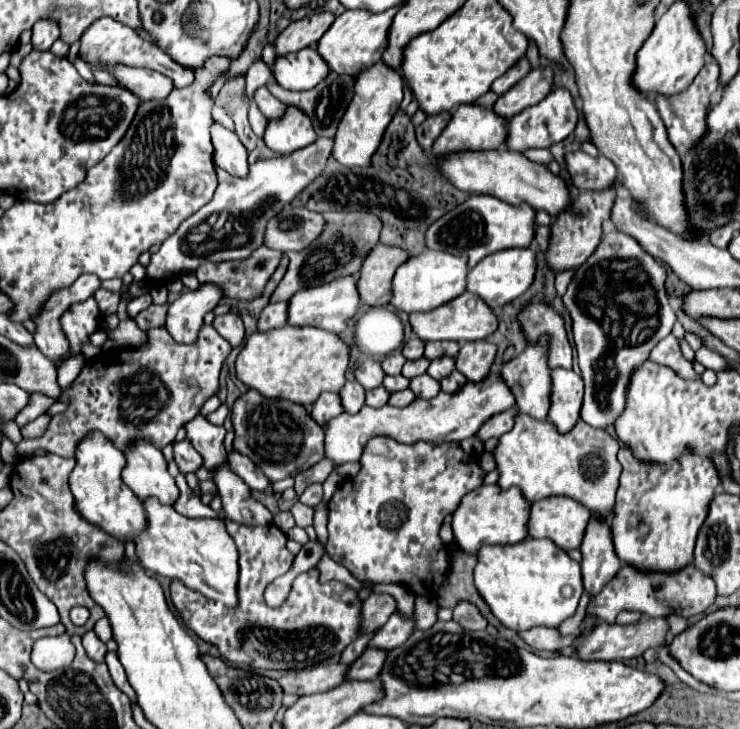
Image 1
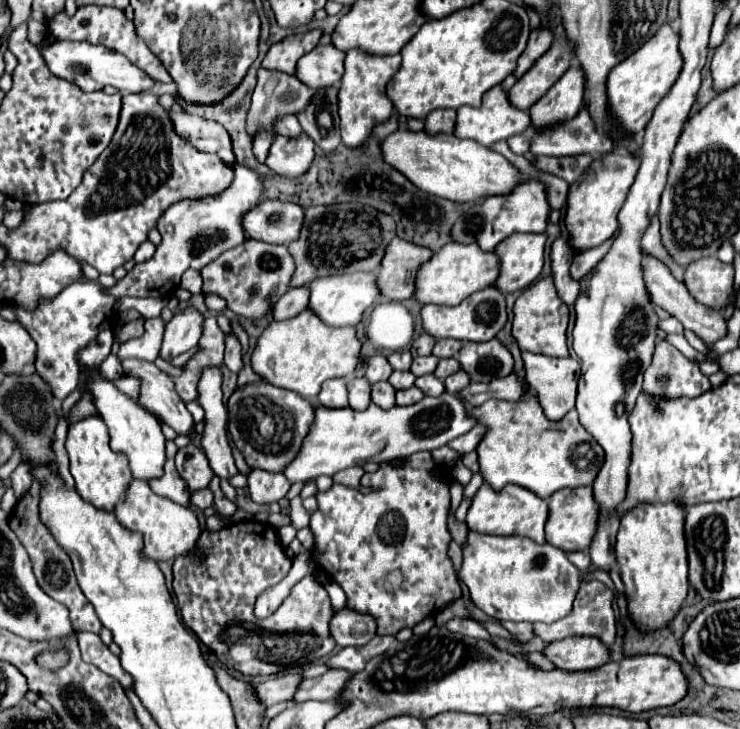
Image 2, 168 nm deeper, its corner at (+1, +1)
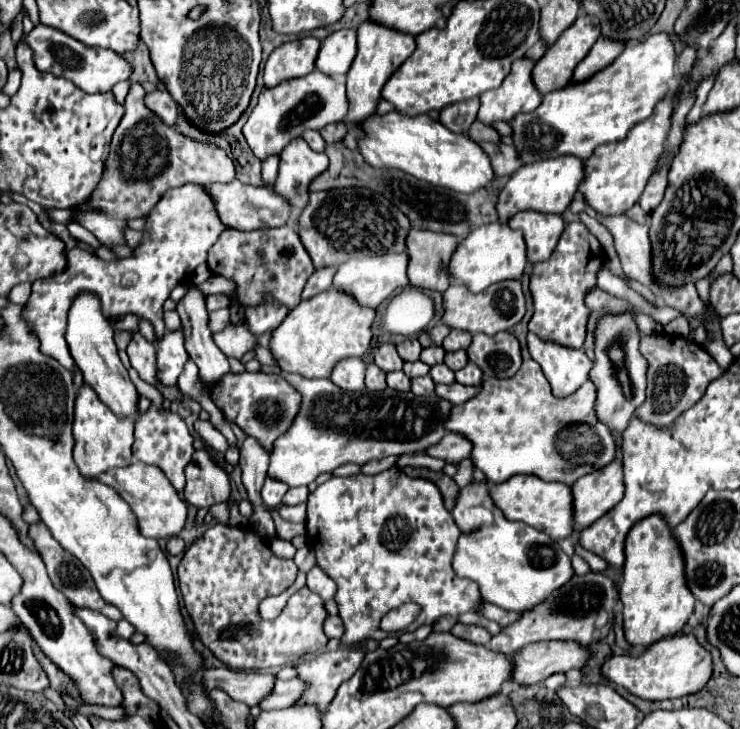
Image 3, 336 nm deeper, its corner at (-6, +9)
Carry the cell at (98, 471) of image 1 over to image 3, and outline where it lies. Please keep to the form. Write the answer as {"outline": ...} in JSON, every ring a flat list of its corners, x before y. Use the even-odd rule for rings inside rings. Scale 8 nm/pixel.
{"outline":[[84,382,76,396,74,408,74,460,80,472,88,478,98,478,104,470,132,464,132,442,134,442,134,422,130,418,116,416,98,394]]}

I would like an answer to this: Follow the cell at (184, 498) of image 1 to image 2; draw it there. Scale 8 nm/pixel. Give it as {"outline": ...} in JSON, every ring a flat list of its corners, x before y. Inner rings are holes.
{"outline":[[173,460,165,462,165,474,157,480,157,482,149,482,149,486,153,488,155,494,165,496,181,506,189,506,191,504,191,494,189,488,185,486,183,478,177,474]]}

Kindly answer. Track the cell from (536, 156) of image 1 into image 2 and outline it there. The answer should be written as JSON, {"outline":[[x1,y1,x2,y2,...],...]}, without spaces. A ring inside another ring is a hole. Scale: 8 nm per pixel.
{"outline":[[525,130,525,132,519,134,519,136,513,136,511,140,507,140,507,144,509,144,511,152,523,156,523,154,529,152,529,148,531,148,531,130]]}

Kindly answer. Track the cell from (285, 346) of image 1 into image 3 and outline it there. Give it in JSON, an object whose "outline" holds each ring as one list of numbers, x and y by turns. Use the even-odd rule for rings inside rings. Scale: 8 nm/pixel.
{"outline":[[330,288,326,292,320,292,320,294,312,296,310,300,302,300,300,306,290,310,288,318,272,334,270,350,272,350,278,366,284,372,294,372,294,374,300,374,304,378,328,378,330,372,332,372,332,366,338,360,350,358,350,356,362,356,368,350,368,346,372,342,374,320,376,320,376,310,374,308,358,304,348,292,342,292,338,288]]}

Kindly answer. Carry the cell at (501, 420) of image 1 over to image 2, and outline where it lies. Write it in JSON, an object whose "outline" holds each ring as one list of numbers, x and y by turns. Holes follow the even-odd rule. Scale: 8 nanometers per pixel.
{"outline":[[477,424,473,430,469,430,469,434,463,434,461,438,453,440,449,446,455,448,457,452,461,452,461,454,467,454,467,452,471,452,471,450,477,448,477,442,481,442,481,438,485,436,485,432,487,432,487,428,483,424]]}

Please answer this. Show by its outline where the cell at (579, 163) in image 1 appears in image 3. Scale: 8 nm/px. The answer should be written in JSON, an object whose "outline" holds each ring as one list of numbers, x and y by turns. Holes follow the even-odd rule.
{"outline":[[478,142,478,146,488,154,490,162,492,162,492,168,494,168,494,174,496,176,512,176,522,164,520,160,516,158,516,150,512,144,506,144,506,142]]}

